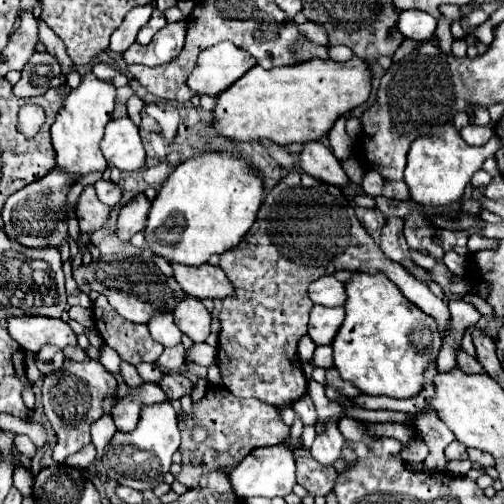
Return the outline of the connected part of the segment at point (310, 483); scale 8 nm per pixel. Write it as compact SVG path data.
M301 443L293 447L293 457L297 459L297 483L303 485L313 495L327 495L333 489L337 471L335 467L321 467Z

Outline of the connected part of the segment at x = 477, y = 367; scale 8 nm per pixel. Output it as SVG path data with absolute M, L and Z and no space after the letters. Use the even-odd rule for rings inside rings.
M459 349L459 353L457 353L457 367L461 367L465 373L483 373L481 363L479 363L477 359L473 359L471 355L463 353L461 349Z

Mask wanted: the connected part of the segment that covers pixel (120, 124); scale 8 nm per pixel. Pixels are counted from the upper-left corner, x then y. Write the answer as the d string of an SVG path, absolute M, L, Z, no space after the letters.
M129 117L111 121L105 127L101 141L103 157L121 171L137 171L145 165L145 149L139 137L139 129Z

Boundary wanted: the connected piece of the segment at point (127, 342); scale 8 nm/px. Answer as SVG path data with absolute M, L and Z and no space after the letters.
M103 295L95 299L93 313L95 313L95 327L101 339L109 347L113 347L123 361L131 365L137 365L141 361L155 363L163 353L161 343L157 343L151 337L145 325L121 319L121 315L117 315L117 311L107 303Z

